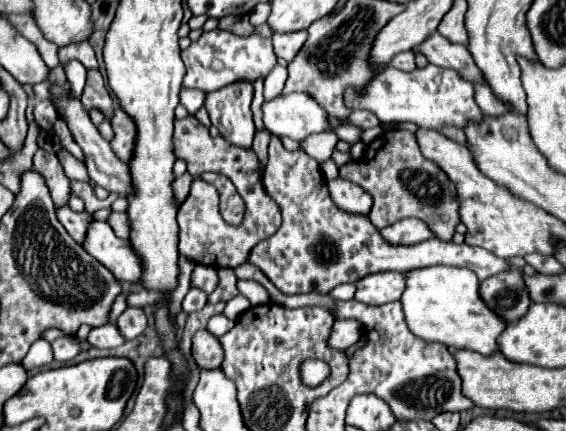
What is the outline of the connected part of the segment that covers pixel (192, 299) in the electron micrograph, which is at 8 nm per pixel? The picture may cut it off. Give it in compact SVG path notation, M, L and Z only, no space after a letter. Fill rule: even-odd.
M194 287L194 289L190 289L190 291L188 291L188 295L184 297L182 309L184 309L186 313L200 311L200 309L206 305L206 301L208 301L208 295L206 295L202 289L200 289L200 291L196 291L196 287Z

